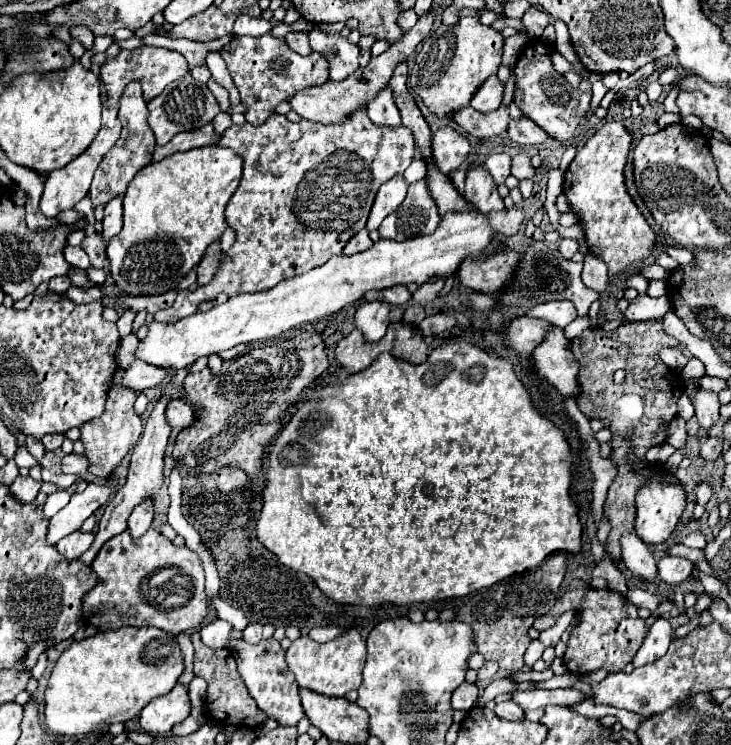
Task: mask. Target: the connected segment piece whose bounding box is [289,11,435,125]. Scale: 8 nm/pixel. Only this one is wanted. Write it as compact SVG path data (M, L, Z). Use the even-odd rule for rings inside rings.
M433 11L425 13L423 17L419 17L417 25L413 29L409 29L401 41L393 43L385 53L381 53L379 57L373 57L369 61L367 67L363 69L357 69L351 77L335 83L335 81L327 81L319 87L307 87L299 93L293 95L293 99L289 101L291 107L307 121L315 121L315 123L325 123L325 125L331 125L331 123L339 123L339 121L345 121L347 117L351 117L351 113L357 113L359 109L363 109L367 105L367 101L371 101L371 97L375 97L375 93L379 93L379 89L383 89L383 85L389 83L391 75L393 75L393 69L399 61L405 61L413 51L415 47L429 35L431 31L431 25L433 25Z

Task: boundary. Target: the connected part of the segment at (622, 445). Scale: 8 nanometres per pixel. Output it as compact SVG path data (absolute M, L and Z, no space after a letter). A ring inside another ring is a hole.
M641 321L641 323L623 323L615 331L601 331L601 329L585 329L579 337L571 341L571 351L575 359L579 361L579 395L577 395L577 405L581 413L587 417L601 419L613 433L613 439L609 441L611 445L611 461L617 467L617 477L613 479L607 501L605 501L605 519L611 523L611 533L605 541L607 555L617 561L621 559L621 537L633 531L635 525L635 495L637 491L649 483L653 477L651 463L645 461L645 451L653 445L661 445L667 439L667 423L677 415L677 401L683 395L683 379L677 373L671 373L671 369L659 359L659 351L663 347L677 347L679 341L663 331L661 321ZM637 467L645 467L647 473L637 473Z

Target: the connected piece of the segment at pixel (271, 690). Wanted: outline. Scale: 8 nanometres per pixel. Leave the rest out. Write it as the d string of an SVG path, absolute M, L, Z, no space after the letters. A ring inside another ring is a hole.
M263 639L257 645L249 645L249 643L241 641L235 649L235 659L237 659L239 675L245 681L249 695L255 699L257 707L269 719L275 719L281 727L297 727L297 723L303 719L305 713L301 709L299 685L285 663L285 651L281 649L279 641Z

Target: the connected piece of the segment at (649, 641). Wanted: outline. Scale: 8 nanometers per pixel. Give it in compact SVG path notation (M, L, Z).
M659 617L647 631L645 639L643 639L643 645L641 649L637 651L635 659L633 659L633 665L635 667L643 667L647 663L653 663L657 661L659 657L663 657L669 649L669 643L671 643L671 637L673 637L673 629L669 625L667 619Z

